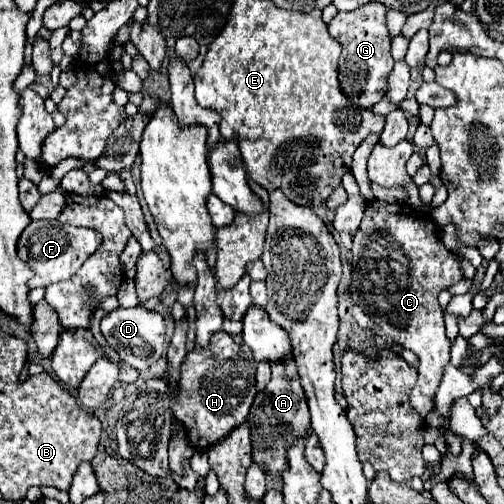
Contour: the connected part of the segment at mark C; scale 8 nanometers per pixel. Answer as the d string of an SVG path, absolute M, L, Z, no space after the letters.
M370 201L364 219L354 233L354 243L352 243L352 299L354 303L378 325L378 329L388 335L394 343L398 343L404 349L410 349L418 355L420 365L418 365L418 381L416 387L410 393L410 403L422 417L426 417L434 409L432 397L436 395L436 389L442 379L444 365L450 361L450 339L446 337L444 329L444 317L442 309L438 305L438 295L458 283L464 275L460 269L460 261L454 253L450 253L442 239L440 239L440 229L434 223L432 217L418 217L424 213L418 213L416 209L408 207L406 203L386 203L386 201Z

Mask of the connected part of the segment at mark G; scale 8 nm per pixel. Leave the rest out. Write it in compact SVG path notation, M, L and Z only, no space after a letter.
M370 1L354 11L338 11L328 23L330 35L342 43L342 53L338 59L340 87L354 105L364 109L370 109L384 97L388 89L388 75L394 65L390 55L390 35L386 29L386 11L386 5Z

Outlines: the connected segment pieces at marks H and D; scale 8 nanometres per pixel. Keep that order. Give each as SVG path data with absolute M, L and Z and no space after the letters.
M218 331L210 337L208 347L194 347L182 361L180 367L180 379L178 379L178 387L172 389L168 385L166 375L162 375L164 383L166 383L166 391L172 399L172 413L178 421L184 423L186 427L186 435L190 439L190 443L198 449L208 449L210 445L214 445L216 441L220 441L222 437L226 437L236 425L240 425L242 421L246 421L248 411L252 407L252 401L256 397L256 361L250 353L250 347L236 341L234 337L230 337L226 331Z
M140 305L136 307L118 307L114 311L110 311L104 319L102 319L102 335L106 337L108 345L120 353L120 359L130 363L136 371L146 371L150 369L164 351L164 335L166 335L166 321L160 313L156 311L148 311Z

